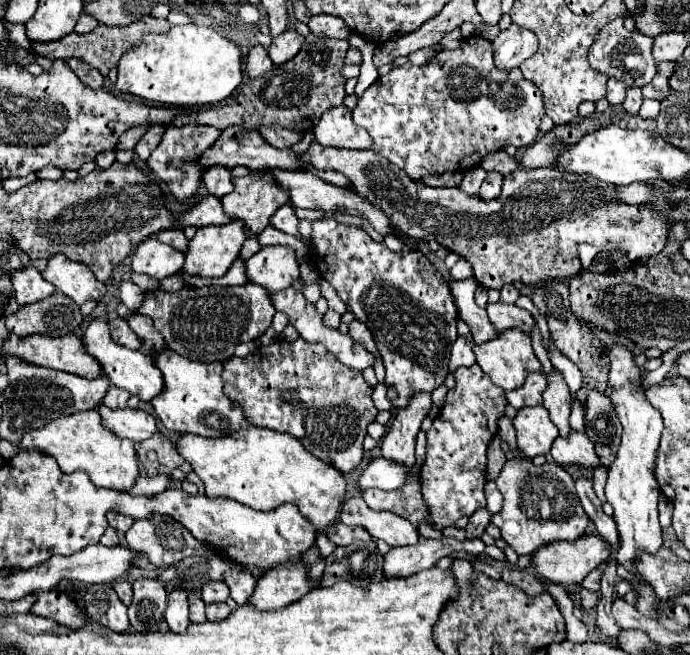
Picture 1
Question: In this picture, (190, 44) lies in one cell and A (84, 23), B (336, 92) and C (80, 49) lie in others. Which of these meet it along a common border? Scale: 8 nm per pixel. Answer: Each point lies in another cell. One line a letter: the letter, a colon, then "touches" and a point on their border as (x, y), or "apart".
A: apart
B: touches (203, 106)
C: touches (141, 42)

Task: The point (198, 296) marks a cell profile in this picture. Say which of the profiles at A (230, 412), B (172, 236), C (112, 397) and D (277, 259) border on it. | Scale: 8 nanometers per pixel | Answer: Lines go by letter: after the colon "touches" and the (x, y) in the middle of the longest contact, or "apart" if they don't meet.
A: touches (190, 358)
B: apart
C: apart
D: touches (258, 285)

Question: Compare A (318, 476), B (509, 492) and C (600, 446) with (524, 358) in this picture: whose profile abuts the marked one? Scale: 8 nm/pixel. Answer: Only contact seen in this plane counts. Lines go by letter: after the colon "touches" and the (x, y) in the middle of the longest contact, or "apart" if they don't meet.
A: apart
B: apart
C: apart

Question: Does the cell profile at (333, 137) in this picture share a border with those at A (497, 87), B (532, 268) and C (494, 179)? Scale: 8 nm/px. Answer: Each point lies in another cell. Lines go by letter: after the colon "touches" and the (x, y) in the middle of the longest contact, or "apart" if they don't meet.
A: touches (361, 127)
B: touches (341, 148)
C: apart

